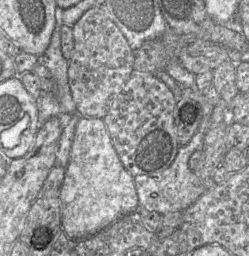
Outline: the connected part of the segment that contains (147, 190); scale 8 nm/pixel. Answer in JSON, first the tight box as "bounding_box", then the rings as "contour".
{"bounding_box":[134,71,214,215],"contour":[[[159,71],[155,76],[166,84],[177,101],[181,96],[188,96],[199,102],[203,110],[203,119],[197,132],[187,145],[179,146],[175,160],[166,170],[155,176],[139,175],[134,177],[139,208],[156,211],[165,215],[176,211],[184,212],[206,192],[203,180],[190,169],[189,159],[195,151],[203,147],[205,135],[210,129],[210,119],[214,110],[214,105],[198,89],[182,89],[165,71]]]}

